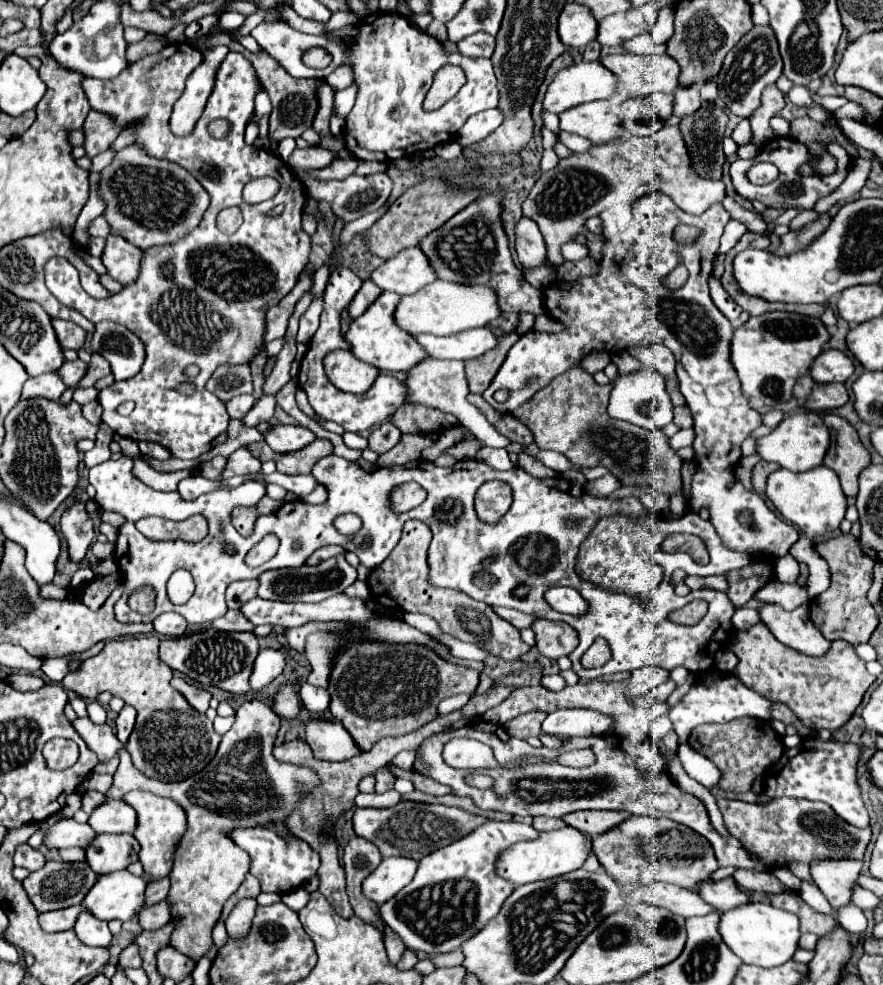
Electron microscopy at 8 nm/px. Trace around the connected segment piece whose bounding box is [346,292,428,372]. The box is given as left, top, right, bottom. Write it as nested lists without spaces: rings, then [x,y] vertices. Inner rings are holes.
[[[384,292],[360,318],[356,318],[350,324],[350,330],[346,334],[348,342],[352,344],[352,354],[356,354],[356,358],[376,366],[382,372],[408,372],[408,370],[412,370],[412,366],[416,366],[424,358],[428,358],[428,354],[424,354],[424,350],[420,350],[420,344],[416,342],[416,338],[412,334],[408,334],[406,330],[402,330],[400,326],[396,326],[394,310],[396,310],[398,302],[400,302],[398,294]]]

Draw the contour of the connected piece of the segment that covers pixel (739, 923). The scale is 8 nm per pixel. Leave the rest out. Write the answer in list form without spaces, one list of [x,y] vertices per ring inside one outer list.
[[[752,902],[724,912],[720,920],[720,934],[730,950],[744,960],[744,964],[756,964],[762,968],[774,968],[792,960],[800,940],[798,916],[764,902]]]

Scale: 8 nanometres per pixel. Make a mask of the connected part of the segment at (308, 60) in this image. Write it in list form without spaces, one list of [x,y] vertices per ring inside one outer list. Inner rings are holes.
[[[312,48],[304,54],[304,64],[306,66],[312,66],[312,68],[324,68],[330,64],[330,54],[326,50],[320,50],[320,48]]]

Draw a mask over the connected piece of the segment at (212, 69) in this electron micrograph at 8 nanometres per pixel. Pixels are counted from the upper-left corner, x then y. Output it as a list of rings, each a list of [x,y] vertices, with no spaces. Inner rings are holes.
[[[224,45],[212,46],[206,48],[204,54],[204,62],[188,76],[186,80],[186,90],[182,94],[182,98],[176,102],[172,118],[170,118],[170,126],[172,132],[178,136],[186,136],[192,132],[196,120],[200,118],[206,100],[212,92],[214,80],[216,80],[216,70],[220,68],[222,60],[226,58],[230,50]]]

